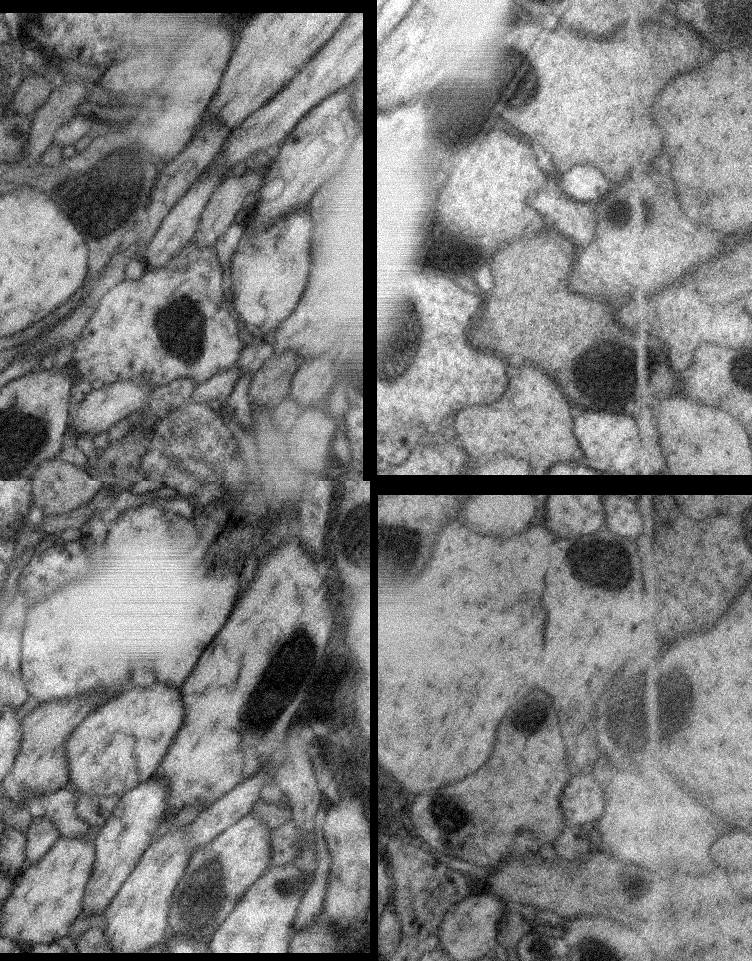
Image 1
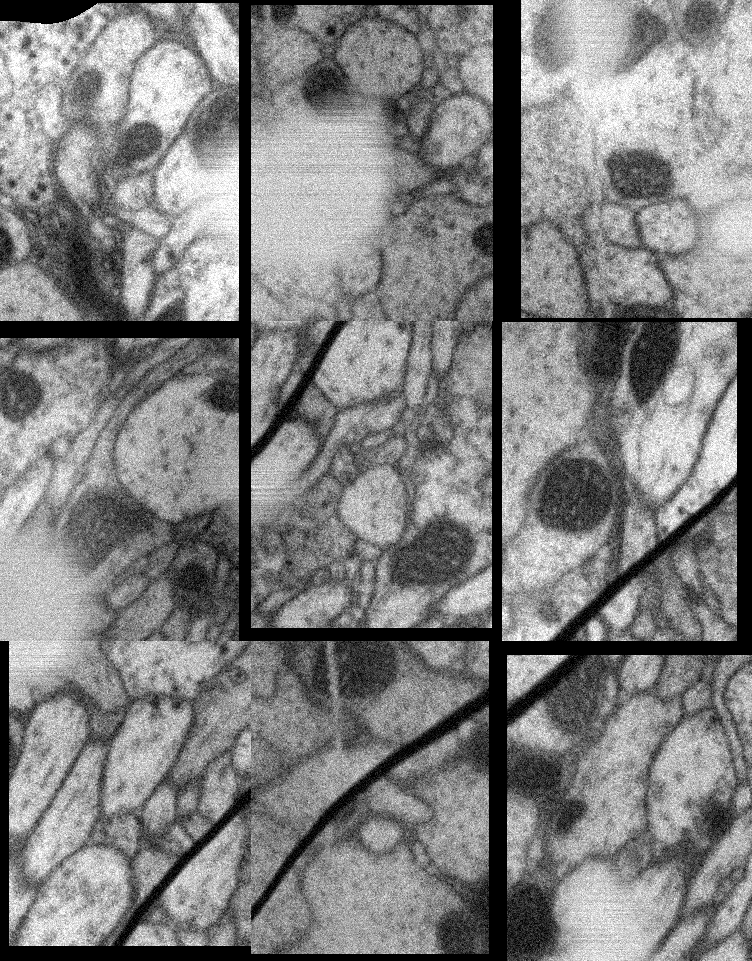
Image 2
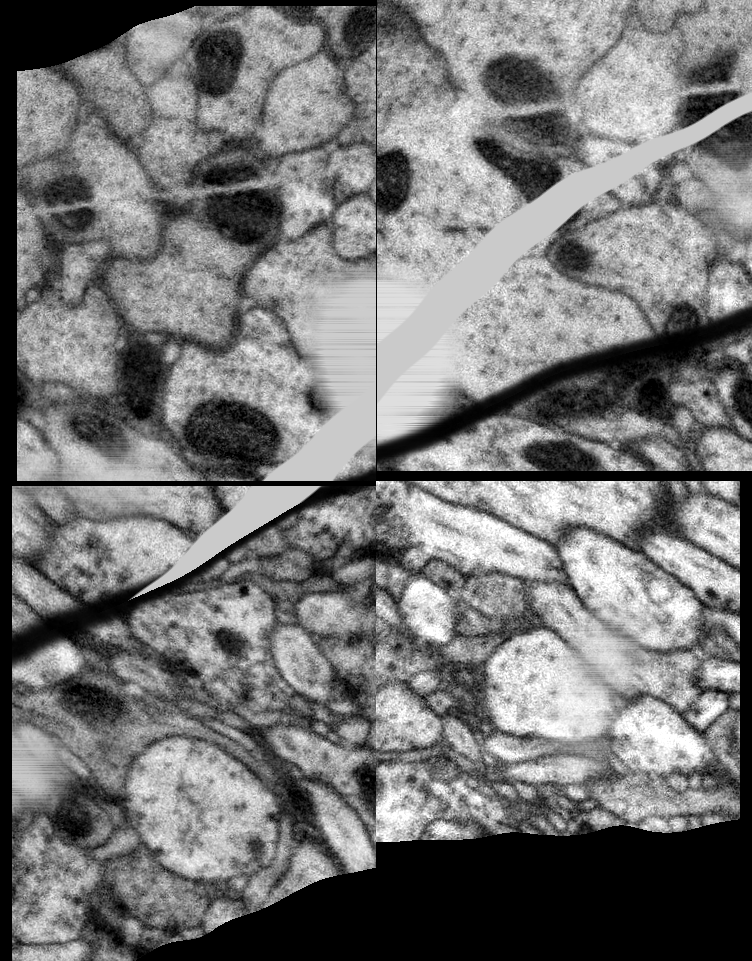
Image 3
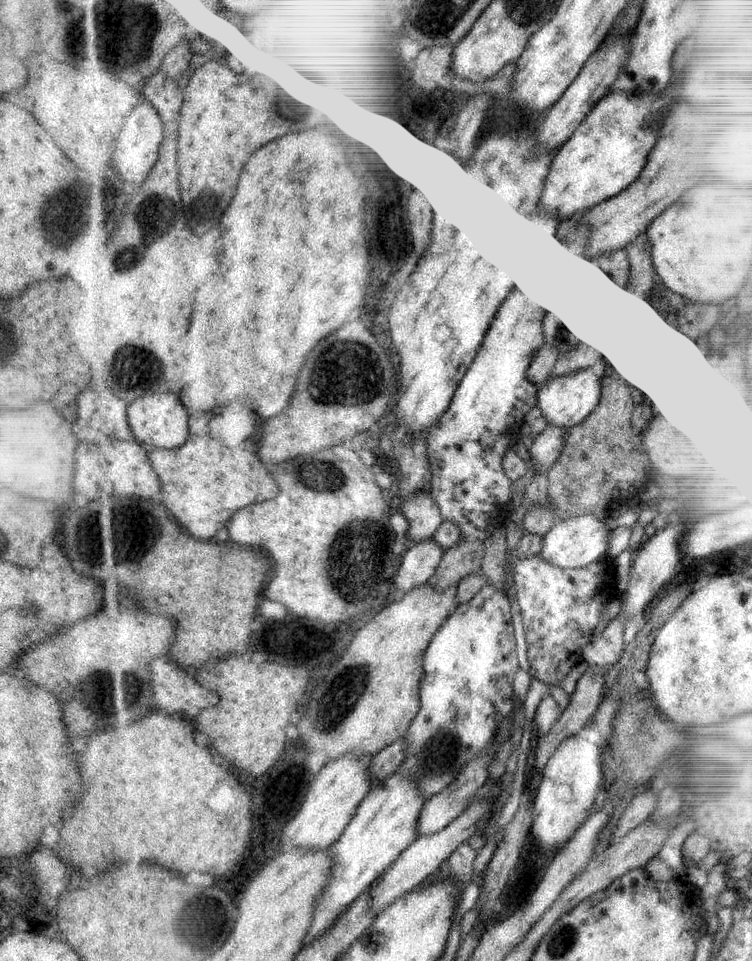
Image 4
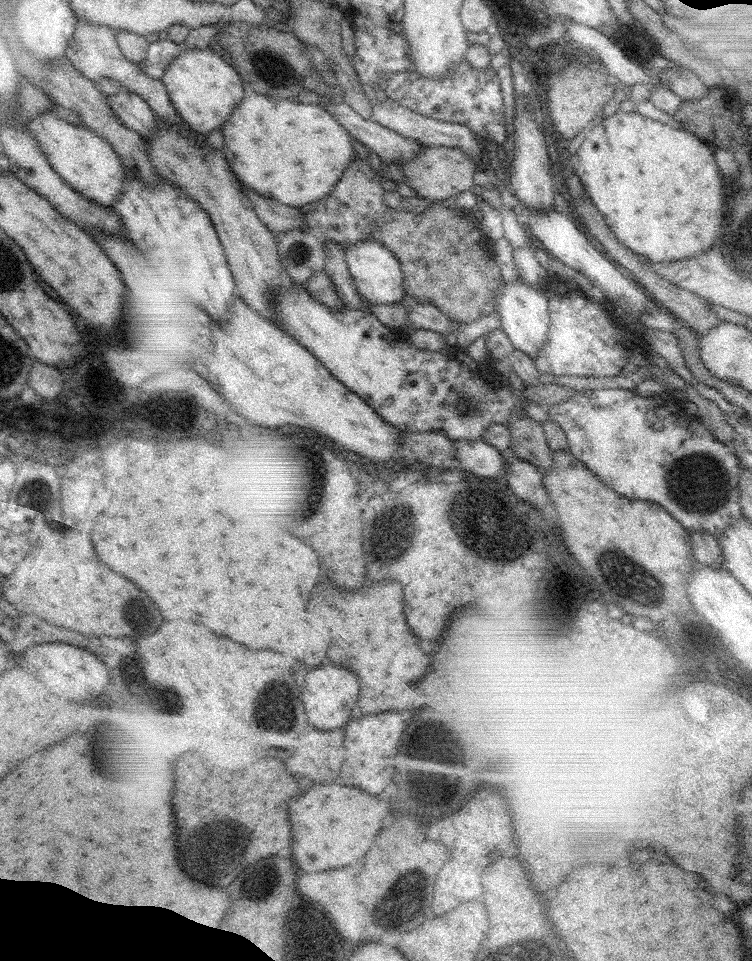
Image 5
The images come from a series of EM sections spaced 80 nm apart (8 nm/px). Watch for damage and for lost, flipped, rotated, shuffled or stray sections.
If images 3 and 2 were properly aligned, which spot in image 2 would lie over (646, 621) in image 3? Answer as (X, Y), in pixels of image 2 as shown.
(93, 908)

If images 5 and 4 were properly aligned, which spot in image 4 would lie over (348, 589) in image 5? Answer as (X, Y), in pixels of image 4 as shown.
(250, 447)

